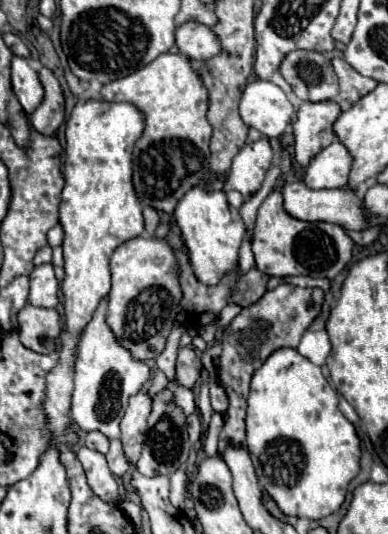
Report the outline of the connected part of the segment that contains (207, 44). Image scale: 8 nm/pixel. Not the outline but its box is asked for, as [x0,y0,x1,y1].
[175,21,221,61]

